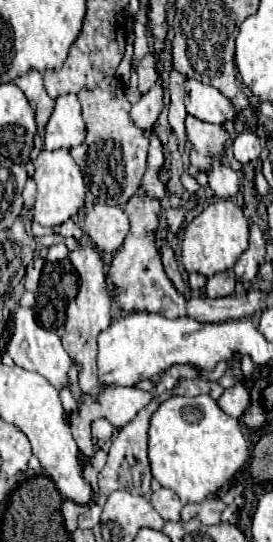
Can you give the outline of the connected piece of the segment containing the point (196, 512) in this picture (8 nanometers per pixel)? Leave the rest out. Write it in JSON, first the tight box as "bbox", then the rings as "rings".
{"bbox":[182,497,226,525],"rings":[[[206,497],[202,503],[190,503],[182,509],[182,521],[198,519],[202,525],[218,525],[220,513],[226,509],[226,505],[218,497]]]}

